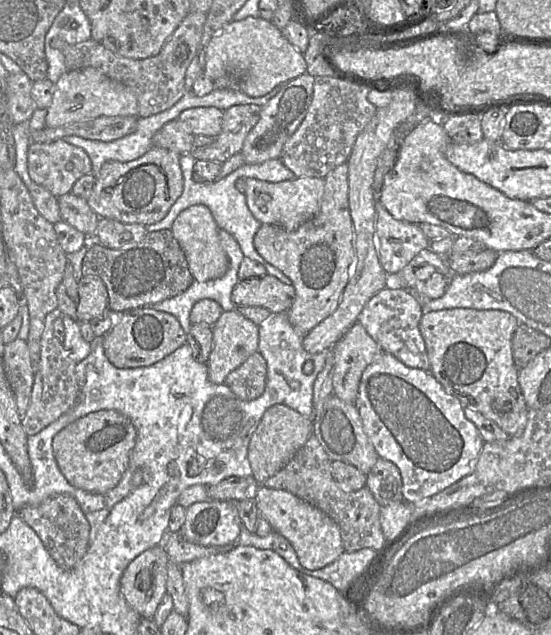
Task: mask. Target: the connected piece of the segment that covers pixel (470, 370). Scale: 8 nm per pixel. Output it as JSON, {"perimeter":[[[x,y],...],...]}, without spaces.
{"perimeter":[[[469,308],[423,312],[419,323],[431,374],[449,393],[459,398],[464,406],[481,412],[510,436],[523,433],[529,410],[519,385],[519,369],[515,365],[512,352],[512,339],[519,324],[518,319],[506,311]]]}

